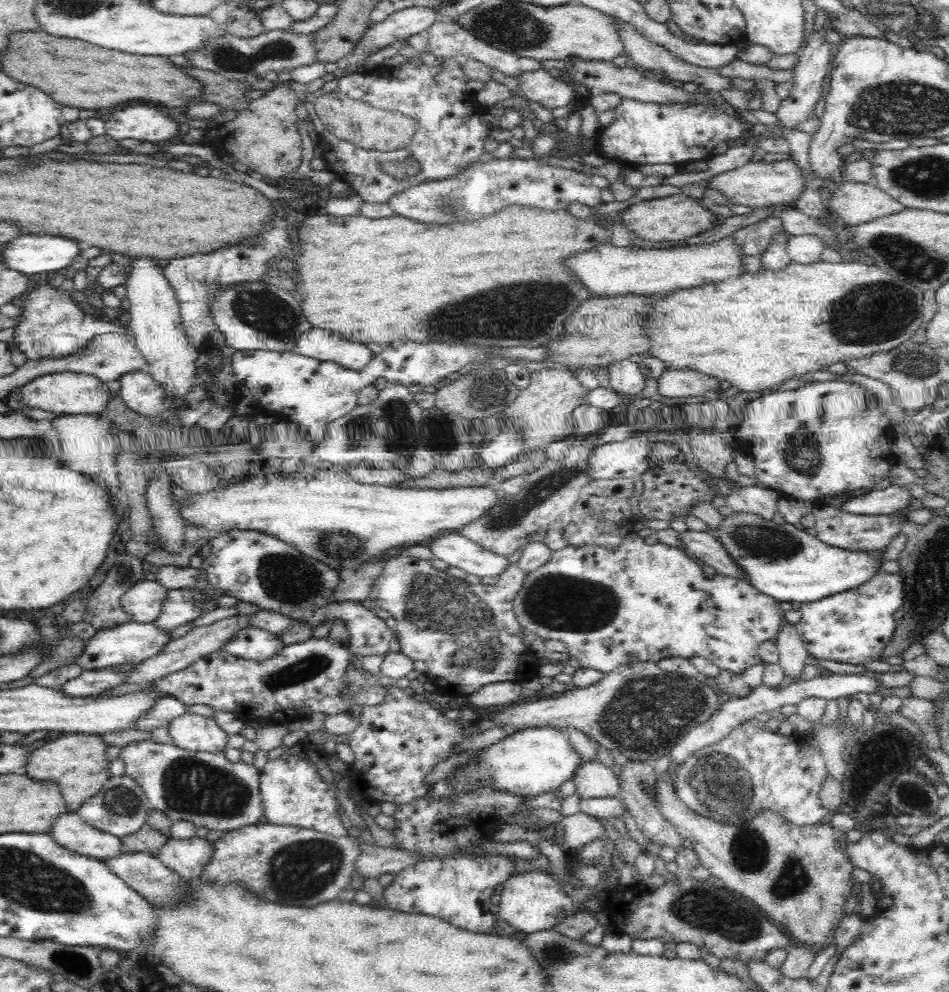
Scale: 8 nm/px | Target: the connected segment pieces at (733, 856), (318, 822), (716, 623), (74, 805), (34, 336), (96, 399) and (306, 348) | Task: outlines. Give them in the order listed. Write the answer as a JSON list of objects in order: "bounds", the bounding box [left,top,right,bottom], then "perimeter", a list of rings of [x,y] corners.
[{"bounds":[655,777,854,952],"perimeter":[[[658,777],[655,785],[655,807],[675,826],[676,832],[680,833],[683,839],[686,838],[694,844],[693,849],[702,866],[709,868],[711,874],[720,879],[726,889],[753,900],[766,918],[774,925],[784,926],[796,942],[812,946],[817,952],[834,944],[835,932],[844,917],[844,904],[850,898],[854,884],[854,866],[845,853],[848,844],[846,833],[833,830],[828,821],[811,826],[794,826],[785,822],[781,814],[765,808],[753,818],[731,823],[716,822],[700,816],[682,803],[673,786],[663,777]]]},{"bounds":[259,748,350,836],"perimeter":[[[288,748],[280,758],[268,761],[260,771],[259,793],[265,822],[314,829],[332,836],[350,835],[338,817],[339,802],[335,792],[322,781],[309,758],[302,760],[289,753]]]},{"bounds":[513,532,785,675],"perimeter":[[[632,532],[626,536],[620,546],[614,551],[609,551],[601,546],[570,546],[564,547],[551,554],[546,564],[540,565],[536,570],[527,573],[516,598],[513,600],[513,611],[521,628],[528,634],[534,633],[546,640],[560,640],[566,645],[569,658],[576,659],[581,668],[590,668],[600,673],[613,672],[621,665],[628,665],[634,662],[658,663],[662,659],[682,657],[702,657],[710,663],[718,666],[721,670],[730,670],[741,675],[744,670],[762,664],[759,652],[760,644],[765,641],[774,640],[777,633],[785,623],[783,612],[780,610],[780,602],[771,596],[756,590],[747,580],[737,579],[728,575],[717,574],[710,579],[702,571],[691,557],[688,557],[678,547],[672,547],[664,543],[648,545],[637,533]]]},{"bounds":[22,733,111,813],"perimeter":[[[70,733],[50,736],[48,742],[31,751],[22,771],[32,780],[55,782],[59,786],[67,810],[74,813],[86,799],[98,794],[103,784],[111,777],[111,765],[105,755],[107,747],[101,735]]]},{"bounds":[13,283,130,360],"perimeter":[[[50,283],[36,286],[21,306],[21,317],[14,327],[15,339],[13,342],[27,360],[40,360],[42,358],[64,358],[88,348],[91,340],[99,334],[130,333],[126,325],[107,323],[96,319],[92,315],[84,314],[78,305],[74,304],[73,294],[61,287],[53,287]]]},{"bounds":[19,371,109,415],"perimeter":[[[63,371],[38,375],[19,387],[19,398],[29,408],[38,408],[60,415],[100,414],[108,404],[109,389],[91,374]]]},{"bounds":[291,328,374,371],"perimeter":[[[311,328],[297,336],[291,352],[319,361],[332,361],[355,371],[364,368],[374,355],[366,345],[340,339],[331,330],[322,328]]]}]

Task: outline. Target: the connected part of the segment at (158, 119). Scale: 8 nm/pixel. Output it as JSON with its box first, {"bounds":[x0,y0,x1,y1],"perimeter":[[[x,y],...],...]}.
{"bounds":[104,105,180,144],"perimeter":[[[148,105],[127,106],[112,111],[104,118],[105,132],[112,139],[142,139],[153,144],[166,144],[178,133],[180,127],[164,112]]]}

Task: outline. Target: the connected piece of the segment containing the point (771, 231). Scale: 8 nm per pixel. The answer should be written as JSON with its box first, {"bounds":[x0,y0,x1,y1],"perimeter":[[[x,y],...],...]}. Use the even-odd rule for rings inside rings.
{"bounds":[731,217,786,258],"perimeter":[[[769,217],[761,222],[740,228],[731,234],[743,256],[761,258],[771,238],[778,233],[786,233],[779,218]]]}

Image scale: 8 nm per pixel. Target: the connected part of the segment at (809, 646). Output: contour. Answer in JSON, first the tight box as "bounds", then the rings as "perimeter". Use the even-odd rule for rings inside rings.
{"bounds":[795,571,903,665],"perimeter":[[[881,571],[855,589],[816,602],[802,603],[799,608],[800,622],[795,625],[810,658],[865,665],[883,658],[884,648],[892,641],[897,628],[892,614],[902,606],[903,600],[902,573]]]}

